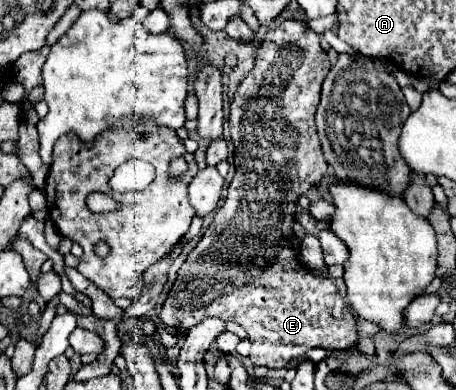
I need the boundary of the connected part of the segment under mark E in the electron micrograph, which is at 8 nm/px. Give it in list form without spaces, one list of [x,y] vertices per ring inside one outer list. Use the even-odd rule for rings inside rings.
[[[290,19],[266,33],[254,69],[242,79],[230,103],[228,123],[234,143],[236,175],[228,187],[224,205],[216,211],[204,237],[180,267],[178,279],[160,313],[160,321],[174,329],[190,329],[206,317],[220,317],[222,321],[242,325],[252,343],[252,365],[264,365],[268,369],[284,367],[290,359],[310,351],[310,347],[348,349],[356,341],[356,319],[336,285],[304,269],[292,245],[296,239],[294,223],[298,199],[306,195],[328,169],[314,125],[322,81],[328,71],[330,61],[320,47],[320,35],[306,23]]]

